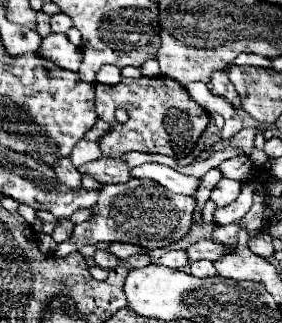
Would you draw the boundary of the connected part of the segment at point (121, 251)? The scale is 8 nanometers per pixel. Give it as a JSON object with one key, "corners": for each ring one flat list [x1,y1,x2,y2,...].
{"corners":[[111,243,109,245,109,249,107,249,111,255,115,255,117,259,127,259,127,257,131,257,131,255,137,255,137,253,143,253,143,249,141,247,137,247,137,245,131,245,131,243]]}

